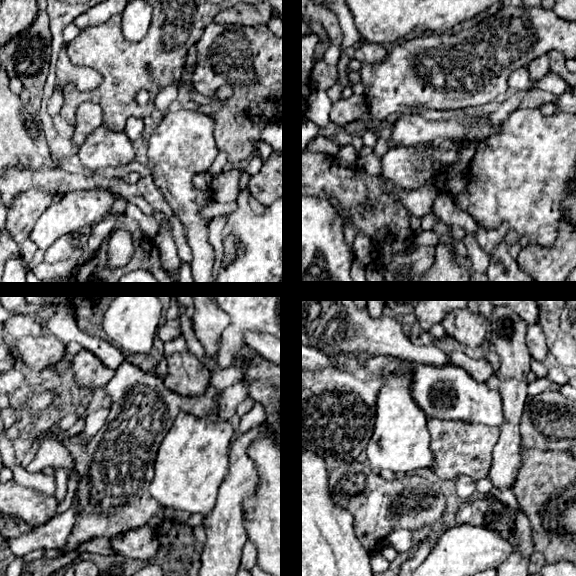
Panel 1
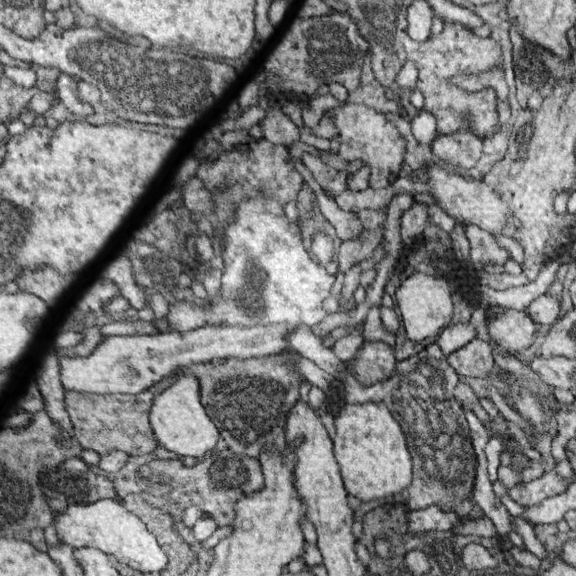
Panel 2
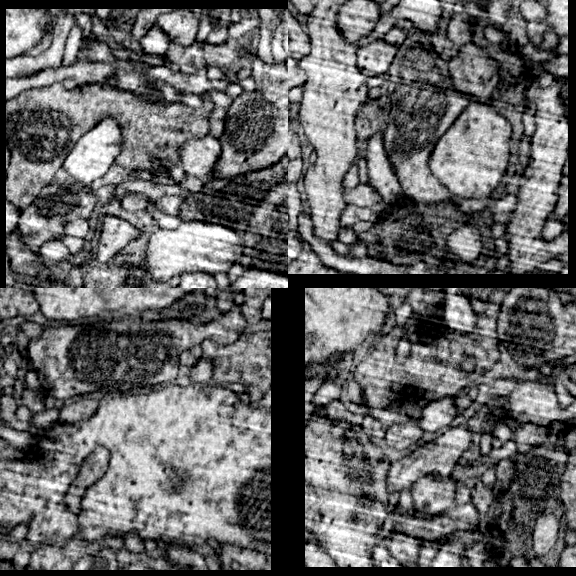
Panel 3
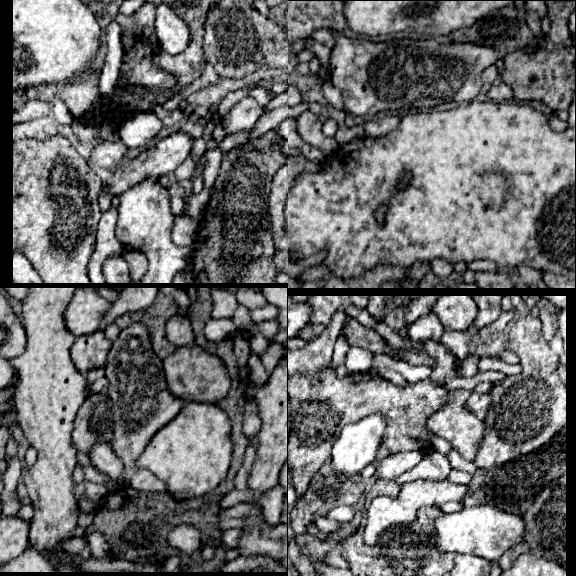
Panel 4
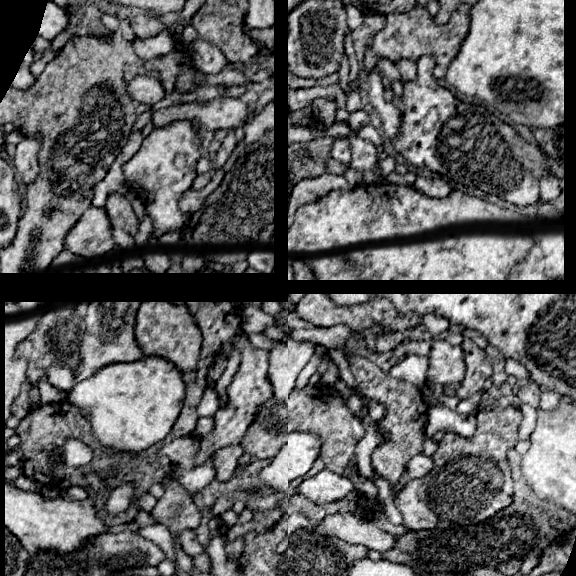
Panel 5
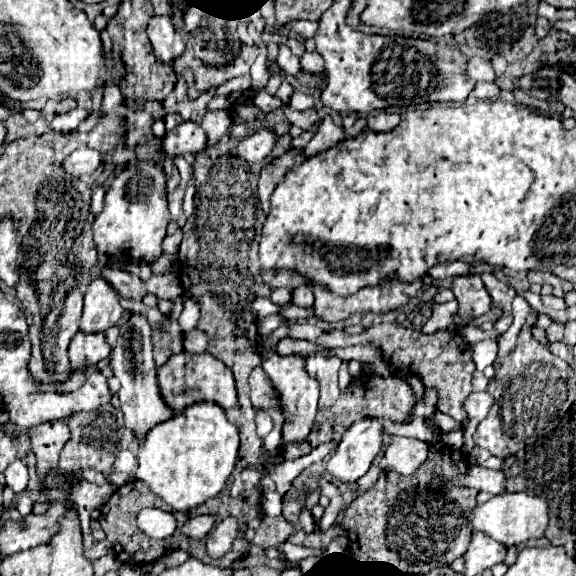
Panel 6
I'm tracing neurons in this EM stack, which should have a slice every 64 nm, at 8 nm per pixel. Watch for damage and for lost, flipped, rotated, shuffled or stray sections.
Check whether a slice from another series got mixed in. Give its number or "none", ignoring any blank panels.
none

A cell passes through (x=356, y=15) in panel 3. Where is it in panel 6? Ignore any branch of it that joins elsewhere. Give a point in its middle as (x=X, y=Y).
(x=101, y=310)

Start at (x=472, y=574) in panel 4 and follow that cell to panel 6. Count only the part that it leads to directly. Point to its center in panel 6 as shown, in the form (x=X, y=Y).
(x=484, y=555)

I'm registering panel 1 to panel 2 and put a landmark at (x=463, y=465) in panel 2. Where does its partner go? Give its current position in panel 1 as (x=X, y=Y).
(x=97, y=477)

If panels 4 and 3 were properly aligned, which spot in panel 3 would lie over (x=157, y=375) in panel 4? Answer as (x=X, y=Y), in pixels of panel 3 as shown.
(x=438, y=78)

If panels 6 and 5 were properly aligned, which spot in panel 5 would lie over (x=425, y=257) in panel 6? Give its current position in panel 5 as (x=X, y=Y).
(x=422, y=303)

